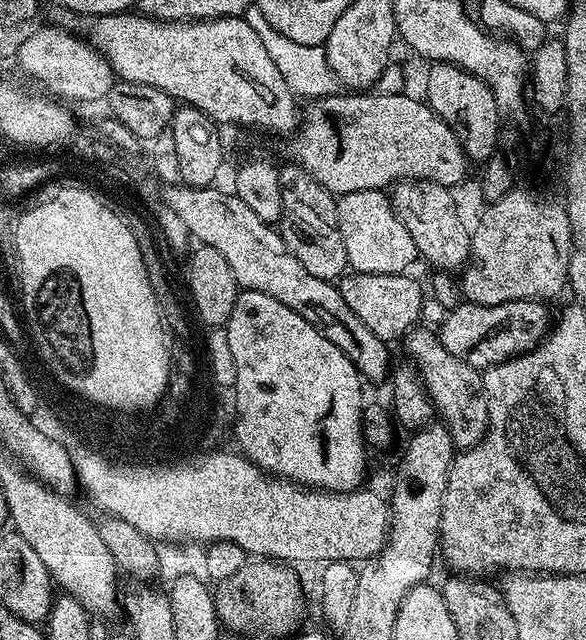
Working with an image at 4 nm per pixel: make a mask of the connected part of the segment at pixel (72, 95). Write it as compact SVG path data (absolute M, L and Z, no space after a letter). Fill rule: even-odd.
M58 26L39 27L33 38L29 38L25 46L21 46L17 63L25 75L32 76L39 84L44 84L52 97L63 102L80 100L83 104L91 104L94 100L106 101L109 90L117 83L117 77L111 71L109 62L97 49L91 47L86 39Z

